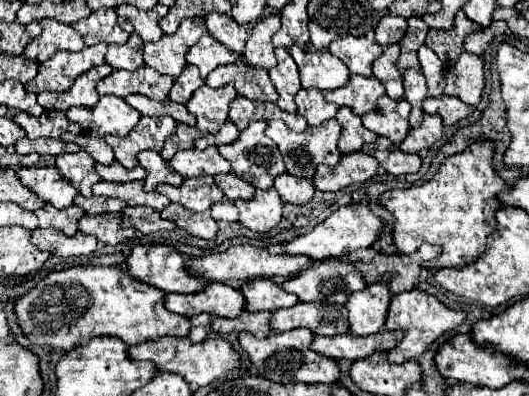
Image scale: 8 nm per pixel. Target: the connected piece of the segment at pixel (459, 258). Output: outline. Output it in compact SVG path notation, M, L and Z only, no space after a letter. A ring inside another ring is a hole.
M481 140L461 154L449 156L429 182L407 190L389 190L379 196L379 202L395 214L393 240L399 254L413 254L425 242L439 244L443 252L435 266L461 268L485 252L485 236L493 234L495 212L503 206L499 194L509 190L511 186L493 170L493 148L489 150Z

